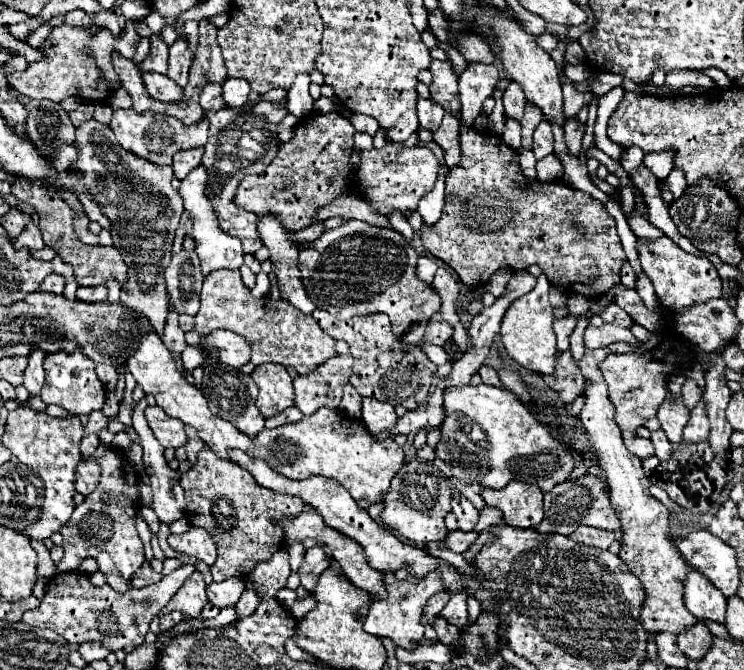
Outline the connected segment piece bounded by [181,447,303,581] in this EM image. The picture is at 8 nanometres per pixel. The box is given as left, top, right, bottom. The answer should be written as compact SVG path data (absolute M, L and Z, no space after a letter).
M207 447L199 453L197 463L181 475L181 485L187 501L185 517L191 525L209 531L217 543L219 557L211 565L215 581L229 577L245 579L259 561L267 561L275 551L283 549L285 539L283 529L279 529L279 519L283 513L303 511L303 501L299 497L281 495L261 487L249 471L231 461L219 459Z

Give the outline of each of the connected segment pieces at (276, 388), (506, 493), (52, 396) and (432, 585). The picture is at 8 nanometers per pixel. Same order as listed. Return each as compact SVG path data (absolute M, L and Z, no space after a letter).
M263 363L259 365L251 377L255 379L259 387L259 399L257 407L263 413L263 417L273 417L277 413L283 413L285 409L293 407L293 381L283 365L279 363Z
M509 481L503 489L483 489L481 497L497 507L511 527L533 529L543 521L543 493L537 485Z
M77 349L75 353L51 353L45 357L45 385L41 389L41 399L47 405L59 405L63 409L67 409L71 415L89 415L91 411L99 411L105 403L105 389L101 385L101 381L95 375L95 363L91 359L87 359L83 355L81 349Z
M435 571L429 573L425 578L417 583L401 581L397 583L394 573L385 574L385 583L387 583L387 591L389 591L389 599L373 599L371 609L365 617L365 631L377 637L389 637L391 641L395 641L397 647L403 647L407 651L413 651L419 641L423 639L423 625L421 625L421 609L425 607L427 599L435 593L441 591L441 573Z

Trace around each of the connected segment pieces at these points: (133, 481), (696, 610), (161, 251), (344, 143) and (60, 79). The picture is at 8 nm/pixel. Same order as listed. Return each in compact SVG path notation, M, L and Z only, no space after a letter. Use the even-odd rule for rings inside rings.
M107 449L105 455L97 459L97 463L101 467L101 479L95 491L87 495L81 505L75 507L71 519L61 529L65 555L57 563L57 569L63 573L77 571L83 559L97 557L97 553L105 551L111 555L123 579L131 581L133 573L145 563L143 543L135 529L135 517L139 509L139 487L137 487L139 481L137 481L135 471L127 467L127 461L119 457L113 449Z
M689 569L687 581L685 581L685 607L699 621L707 619L707 621L725 625L727 599L695 569Z
M95 119L85 121L77 127L75 145L79 147L77 169L79 173L83 173L85 185L91 191L93 201L101 205L101 213L111 223L115 221L115 225L111 225L109 229L113 245L121 251L123 261L129 267L127 283L121 285L121 303L147 315L157 335L163 335L163 325L167 319L167 289L163 281L163 271L171 259L175 229L183 211L183 199L171 187L173 169L155 165L125 151L117 143L113 131ZM99 177L107 181L107 193L99 193L99 189L95 189L95 181Z
M339 113L305 115L295 125L295 135L281 145L281 151L259 175L245 175L235 193L235 205L257 213L273 213L287 231L299 231L311 225L317 209L349 189L349 159L353 149L353 125Z
M71 25L53 27L51 39L55 39L57 45L51 49L43 49L45 59L39 63L31 63L27 71L11 73L7 77L9 85L13 89L17 89L19 93L39 99L39 101L47 99L47 101L61 103L67 97L79 97L81 101L105 103L107 95L111 95L111 87L105 83L101 71L95 67L95 61L85 53L83 45L87 45L91 41L91 37L87 33L89 33L89 29L77 29Z

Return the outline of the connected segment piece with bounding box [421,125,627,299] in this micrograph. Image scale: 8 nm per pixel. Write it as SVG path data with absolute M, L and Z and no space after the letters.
M461 125L459 141L461 141L461 163L453 169L449 169L447 173L447 181L445 181L445 205L443 205L443 213L441 213L441 219L437 221L437 225L433 227L427 227L423 225L421 229L421 239L423 239L423 245L425 249L435 255L437 259L441 259L443 263L447 263L461 279L463 285L467 287L481 287L489 281L489 277L497 271L497 269L527 269L529 265L539 265L543 269L543 273L547 275L547 279L551 281L551 285L555 287L563 287L569 291L569 295L583 295L587 299L595 299L595 297L601 297L603 293L607 293L613 285L619 283L619 273L621 273L621 267L627 263L627 257L625 257L625 251L621 247L621 241L619 241L619 235L617 235L617 227L615 227L615 219L607 213L605 205L597 199L593 199L589 193L583 193L583 191L577 191L569 185L565 185L563 181L549 181L549 183L541 183L541 181L527 181L527 177L521 173L519 169L519 153L513 151L505 145L504 141L501 141L499 135L485 135L483 129L463 129Z

